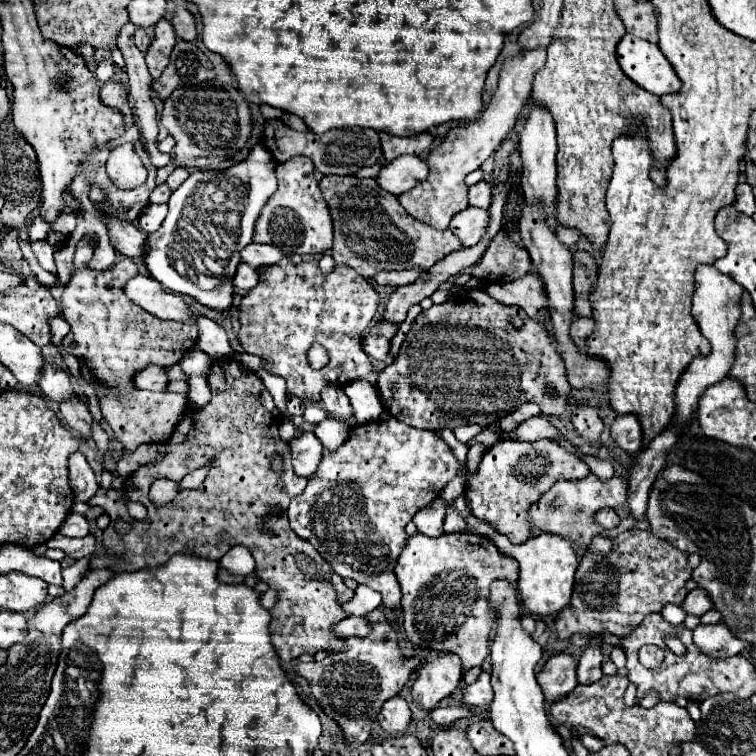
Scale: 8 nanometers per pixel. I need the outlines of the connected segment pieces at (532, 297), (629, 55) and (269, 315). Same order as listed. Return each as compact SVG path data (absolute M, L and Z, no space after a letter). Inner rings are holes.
M530 267L530 271L512 283L490 283L486 287L486 293L506 305L518 305L526 311L530 319L536 319L538 323L544 323L548 319L548 299L544 299L544 283L540 283L540 275L536 275L536 269Z
M626 33L618 43L618 63L622 71L642 89L662 97L668 93L680 93L682 83L670 61L664 57L658 45L636 39Z
M282 259L276 265L264 267L258 285L246 297L242 297L238 339L246 353L258 355L268 363L268 371L272 375L280 375L282 379L286 379L288 393L318 403L322 387L326 385L346 387L350 381L366 377L372 371L372 363L368 355L362 351L360 339L362 339L362 331L374 319L374 313L378 309L378 299L380 295L374 291L374 287L364 277L360 277L352 267L338 265L330 275L324 275L318 267L318 261L302 261L294 265L288 259ZM312 343L324 345L330 355L330 363L324 369L316 371L306 361L306 353L312 347Z

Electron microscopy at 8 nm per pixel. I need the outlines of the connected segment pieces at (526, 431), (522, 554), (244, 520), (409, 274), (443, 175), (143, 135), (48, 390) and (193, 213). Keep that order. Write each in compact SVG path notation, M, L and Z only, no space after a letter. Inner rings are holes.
M538 415L538 417L532 417L528 421L524 421L518 429L518 439L520 441L538 441L538 439L550 439L550 441L560 441L564 435L560 433L558 427L554 427L550 423L548 417L544 415Z
M544 533L528 539L522 545L514 545L502 534L488 535L488 539L501 553L518 561L518 565L520 565L520 579L518 579L520 599L522 599L522 605L530 613L550 615L550 613L562 611L570 603L578 557L576 557L576 551L572 549L572 543L568 543L568 539L560 539L558 535L544 535Z
M218 359L212 365L208 383L212 389L212 401L202 409L190 409L166 441L166 455L154 465L140 467L126 481L124 495L148 509L146 519L132 519L126 513L122 493L116 493L114 489L98 487L96 495L88 501L92 507L100 505L112 519L102 535L102 545L110 555L118 555L122 563L112 563L108 569L122 573L162 565L180 549L192 549L200 557L216 559L216 541L222 541L218 535L228 533L234 543L246 545L252 551L258 579L266 581L280 593L278 603L270 611L270 635L280 659L290 663L302 653L314 655L318 651L344 651L342 637L338 637L332 627L340 619L348 617L344 615L342 605L352 599L354 591L344 585L342 577L334 573L328 563L324 563L312 545L304 543L304 539L284 525L282 515L270 521L270 527L274 527L270 531L276 531L276 535L268 535L258 529L266 517L262 513L268 513L274 505L286 509L290 499L302 493L308 483L308 479L296 477L292 471L288 443L284 443L278 435L278 425L282 423L280 411L262 381L236 361ZM276 455L284 461L282 473L272 471L270 461ZM206 463L210 463L210 473L198 489L178 489L178 495L166 505L156 505L148 499L150 485L156 479L166 477L180 483L184 475L204 467ZM120 519L130 525L128 533L116 533L114 525Z
M414 269L414 271L380 271L376 273L372 279L378 283L378 285L390 285L390 287L400 287L404 283L414 283L416 277L424 275L426 271L422 269Z
M536 49L536 51L522 51L520 55L510 57L502 63L498 89L492 95L490 103L484 107L484 113L476 121L472 121L468 127L450 129L444 141L436 149L432 149L430 155L426 157L426 163L430 169L428 177L398 197L400 205L408 211L408 215L412 215L414 219L420 219L422 223L428 223L430 227L446 229L450 219L468 207L468 197L466 197L468 185L464 181L466 175L480 169L480 165L508 137L522 107L526 105L530 97L532 79L536 71L544 65L544 59L546 59L546 49Z
M126 23L118 35L118 49L122 51L124 61L124 71L128 73L128 99L130 99L130 111L136 119L136 125L140 127L140 143L144 143L144 149L150 153L150 161L156 165L156 167L164 167L170 163L170 155L168 153L160 153L158 151L158 121L156 121L156 107L154 107L154 101L152 101L152 89L150 89L150 83L152 83L152 77L146 69L145 53L142 53L134 45L134 25L132 23Z
M44 361L44 373L40 377L40 383L38 383L40 391L54 403L60 403L64 399L70 397L70 389L72 389L72 379L70 375L58 367L56 363L52 361Z
M256 145L246 161L224 171L192 171L190 177L172 193L168 201L168 215L162 221L160 229L146 237L146 255L144 263L154 281L164 285L164 289L180 295L194 297L200 305L218 311L230 313L234 305L234 275L242 257L240 251L252 241L254 223L268 201L268 197L276 191L276 161L262 147Z

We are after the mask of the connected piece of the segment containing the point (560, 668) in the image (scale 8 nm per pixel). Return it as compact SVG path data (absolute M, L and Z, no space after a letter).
M566 653L552 655L538 673L538 683L542 687L546 703L554 703L566 697L578 685L576 659Z

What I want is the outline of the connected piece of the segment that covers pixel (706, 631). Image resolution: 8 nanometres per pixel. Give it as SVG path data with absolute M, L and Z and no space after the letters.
M724 623L698 625L694 629L694 643L708 657L734 657L750 647L750 643L736 639L736 635Z

